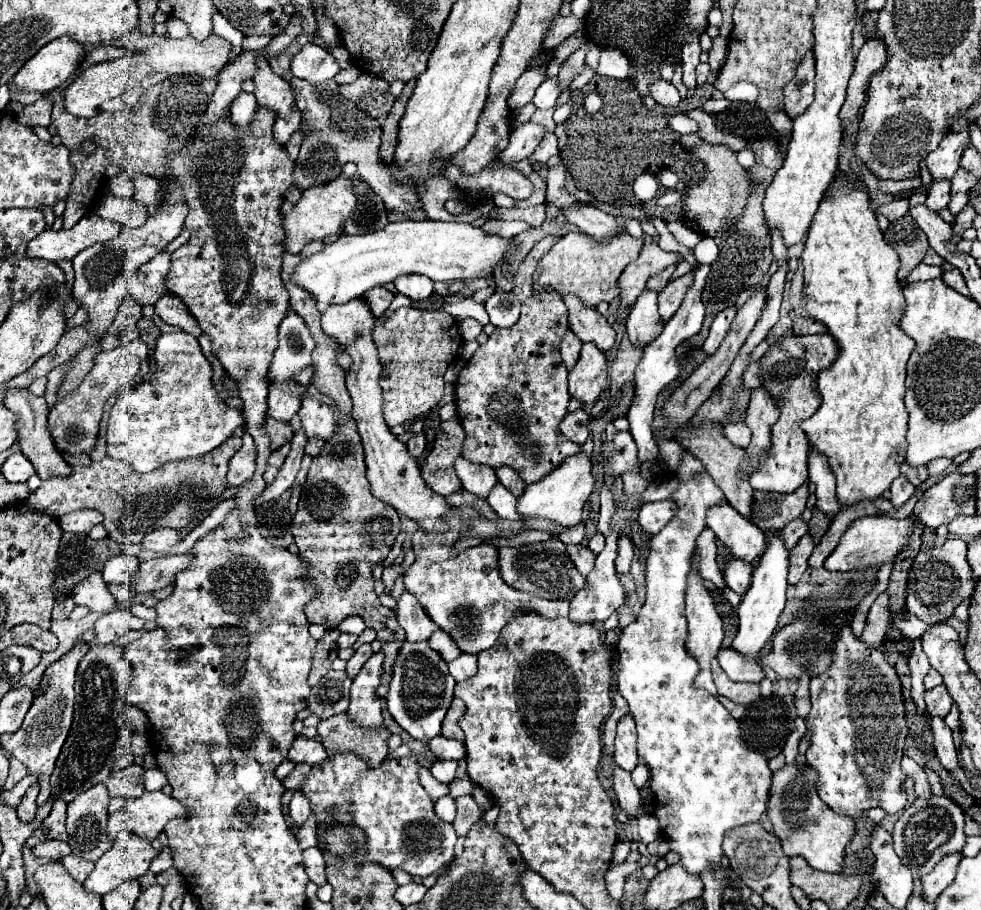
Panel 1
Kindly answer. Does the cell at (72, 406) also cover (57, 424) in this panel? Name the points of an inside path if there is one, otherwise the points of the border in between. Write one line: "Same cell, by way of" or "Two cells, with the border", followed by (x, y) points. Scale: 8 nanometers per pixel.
Same cell, by way of (66, 418)

